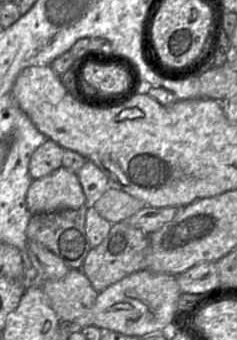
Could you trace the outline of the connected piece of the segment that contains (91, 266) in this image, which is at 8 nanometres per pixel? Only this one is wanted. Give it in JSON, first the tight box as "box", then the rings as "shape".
{"box":[81,221,149,292],"shape":[[[125,221],[112,224],[106,238],[98,246],[90,249],[81,270],[91,282],[93,288],[97,292],[101,292],[124,277],[146,269],[148,245],[149,235],[140,229]]]}

